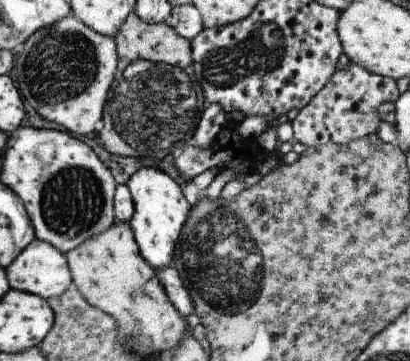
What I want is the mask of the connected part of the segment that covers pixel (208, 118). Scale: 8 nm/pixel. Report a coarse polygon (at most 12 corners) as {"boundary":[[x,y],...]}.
{"boundary":[[207,105],[193,130],[197,149],[204,150],[227,122],[220,105]]}

